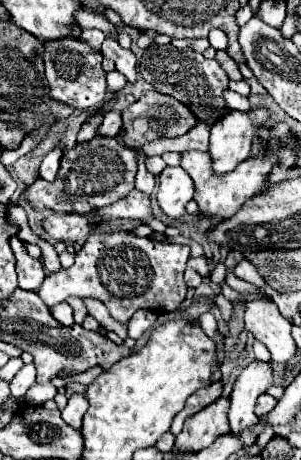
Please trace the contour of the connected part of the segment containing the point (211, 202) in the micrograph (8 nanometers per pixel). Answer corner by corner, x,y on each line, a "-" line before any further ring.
197,150
181,152
181,168
185,168
185,172
193,178
193,184
195,184
193,200
199,204
199,210
207,212
215,218
229,218
229,216
237,214
237,210
243,206
245,200
263,192
263,186
269,184
269,180
267,180
269,170
277,164
277,158
275,156
259,156
257,160
249,158
249,160
241,162
233,172
223,174
223,176
217,176
211,170
209,162
211,162
209,154
205,154
205,152
197,152

